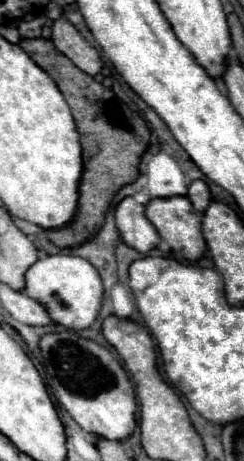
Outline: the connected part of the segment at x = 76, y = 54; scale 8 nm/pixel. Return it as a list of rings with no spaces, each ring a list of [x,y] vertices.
[[[67,18],[55,20],[51,40],[57,46],[57,50],[63,52],[83,72],[91,76],[101,72],[103,62],[101,62],[99,52],[77,32],[77,28]]]

